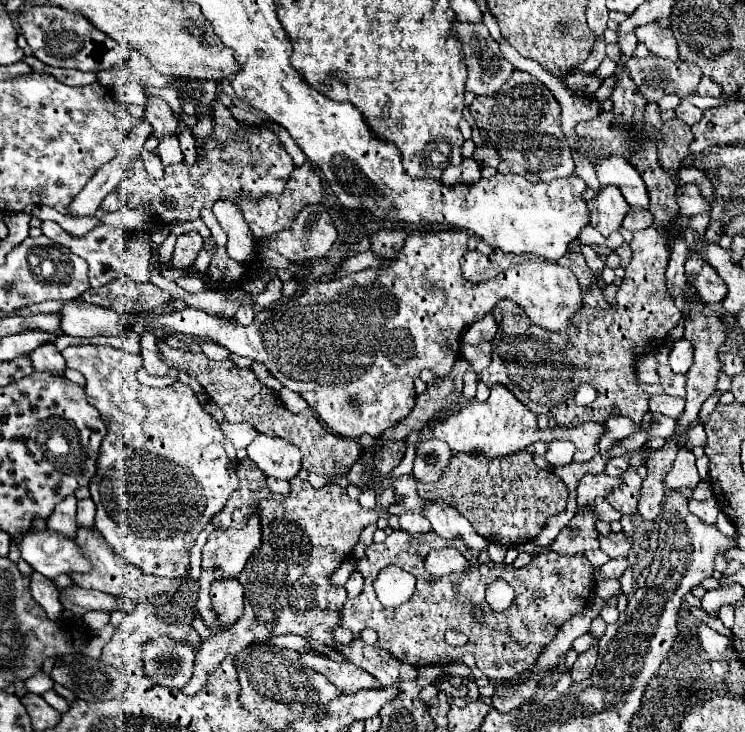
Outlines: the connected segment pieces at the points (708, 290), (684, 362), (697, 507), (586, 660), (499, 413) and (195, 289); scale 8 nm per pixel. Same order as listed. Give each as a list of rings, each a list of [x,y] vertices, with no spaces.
[[[698,253],[686,261],[686,279],[696,287],[696,291],[702,295],[702,301],[708,305],[724,301],[728,293],[724,279],[720,279],[716,269],[712,269]]]
[[[680,339],[674,343],[672,351],[670,351],[670,367],[674,373],[688,373],[688,369],[692,367],[694,361],[694,347],[690,345],[690,341]]]
[[[711,498],[710,501],[704,501],[704,503],[690,499],[690,507],[692,507],[692,513],[696,513],[702,521],[706,521],[710,525],[716,525],[716,517],[718,517],[716,498]]]
[[[594,641],[592,649],[588,649],[586,653],[582,653],[576,659],[576,663],[574,663],[572,671],[570,671],[574,683],[580,683],[580,681],[584,681],[584,679],[588,679],[592,675],[594,667],[596,667],[596,657],[598,657],[598,641]]]
[[[494,385],[490,387],[490,397],[486,403],[470,403],[460,413],[438,423],[434,427],[434,435],[446,441],[454,453],[480,453],[486,459],[496,459],[528,449],[540,439],[540,429],[536,425],[536,415],[522,405],[512,391],[508,391],[504,385]]]
[[[182,277],[182,279],[176,279],[176,283],[190,293],[200,293],[204,289],[204,281],[198,277]]]

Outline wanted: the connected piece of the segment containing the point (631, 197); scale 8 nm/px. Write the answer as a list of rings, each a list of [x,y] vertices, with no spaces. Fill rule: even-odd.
[[[610,155],[596,159],[596,175],[602,187],[618,187],[630,207],[648,209],[648,191],[644,189],[644,181],[640,181],[640,175],[624,157]]]

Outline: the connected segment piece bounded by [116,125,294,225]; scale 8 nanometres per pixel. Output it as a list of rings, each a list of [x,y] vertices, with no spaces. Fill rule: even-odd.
[[[254,125],[232,133],[226,143],[218,143],[214,135],[208,135],[202,139],[198,161],[194,165],[166,165],[164,177],[160,179],[150,177],[142,159],[136,159],[126,167],[126,175],[116,193],[124,197],[126,207],[138,209],[150,217],[158,217],[166,225],[194,221],[200,217],[202,207],[210,209],[220,199],[238,205],[240,197],[260,201],[260,197],[266,195],[280,195],[290,173],[294,171],[294,163],[280,139],[272,135],[274,133],[270,129],[254,129]]]

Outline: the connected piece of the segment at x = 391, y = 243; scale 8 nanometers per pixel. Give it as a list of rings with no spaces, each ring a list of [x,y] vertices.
[[[382,229],[372,237],[372,251],[378,257],[386,257],[392,259],[396,257],[396,253],[400,253],[400,249],[404,247],[404,239],[406,239],[406,231],[404,229]]]

